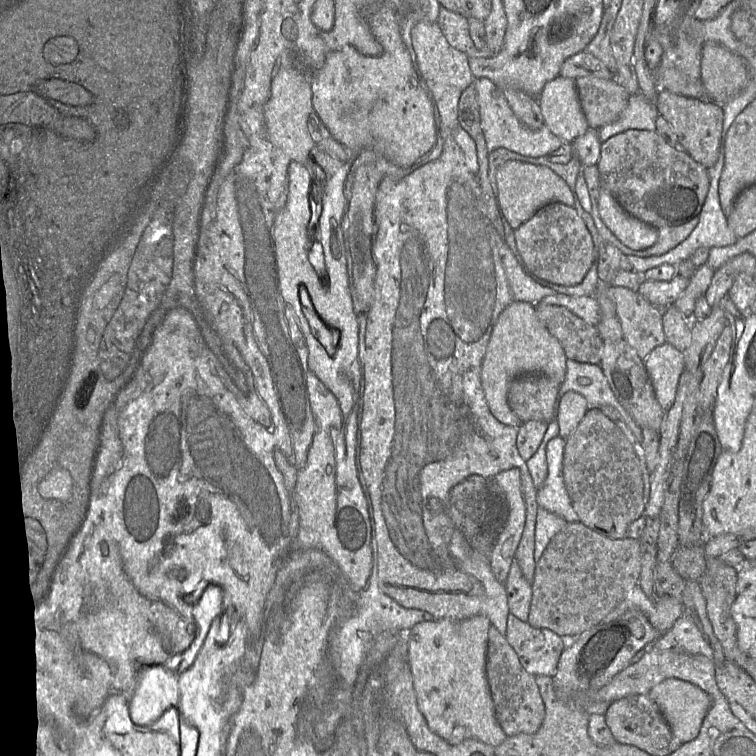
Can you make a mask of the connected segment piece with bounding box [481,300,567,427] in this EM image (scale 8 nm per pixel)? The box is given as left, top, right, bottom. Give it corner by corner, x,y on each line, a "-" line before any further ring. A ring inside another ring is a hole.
513,300
499,315
482,361
481,384
492,415
505,425
520,427
522,423
507,400
512,380
524,374
541,374
562,385
566,377
566,362
562,345
541,323
535,305

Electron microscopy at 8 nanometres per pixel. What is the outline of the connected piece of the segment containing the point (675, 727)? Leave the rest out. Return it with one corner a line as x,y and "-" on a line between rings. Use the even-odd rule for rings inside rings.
670,678
652,688
648,695
658,705
672,734
679,742
687,743
698,736
711,705
711,699
706,692
689,682

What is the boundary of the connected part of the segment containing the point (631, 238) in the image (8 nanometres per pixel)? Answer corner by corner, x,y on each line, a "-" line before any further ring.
601,183
598,210
606,226
629,248
642,250
657,242
658,229
627,213

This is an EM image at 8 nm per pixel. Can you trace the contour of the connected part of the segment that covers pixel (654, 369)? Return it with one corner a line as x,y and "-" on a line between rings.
666,342
656,347
644,361
656,398
667,412
676,399
680,378
685,369
685,352

